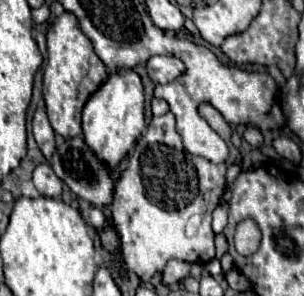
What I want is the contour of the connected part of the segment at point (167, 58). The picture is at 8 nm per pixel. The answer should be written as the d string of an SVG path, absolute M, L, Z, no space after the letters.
M156 55L148 59L148 73L154 83L170 83L184 75L184 63L174 55Z

